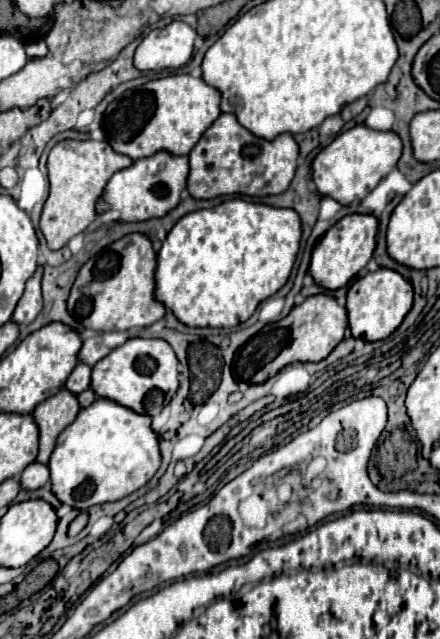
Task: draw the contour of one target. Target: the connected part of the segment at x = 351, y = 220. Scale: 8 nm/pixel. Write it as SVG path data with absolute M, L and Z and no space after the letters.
M348 214L342 220L338 220L316 244L312 258L310 258L310 276L316 284L320 284L326 290L338 290L346 286L372 258L372 252L376 248L376 232L378 232L378 220L370 214Z

